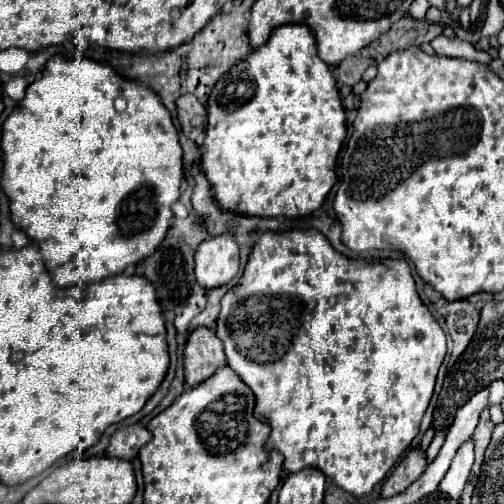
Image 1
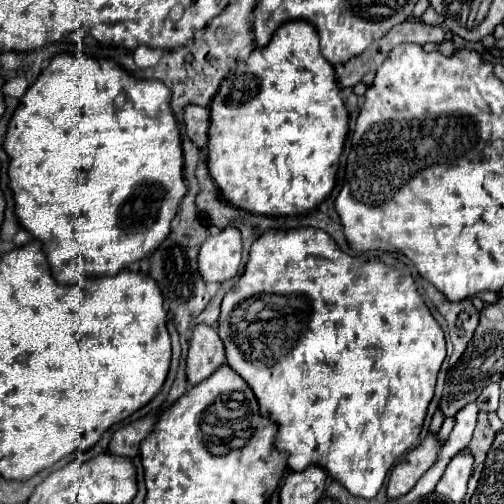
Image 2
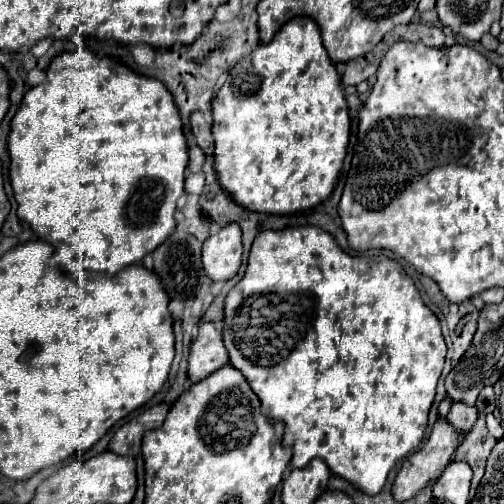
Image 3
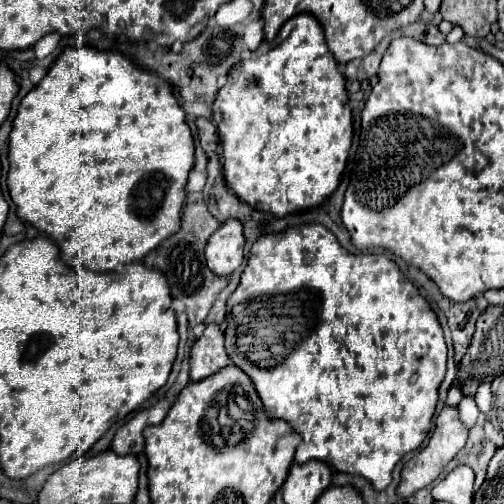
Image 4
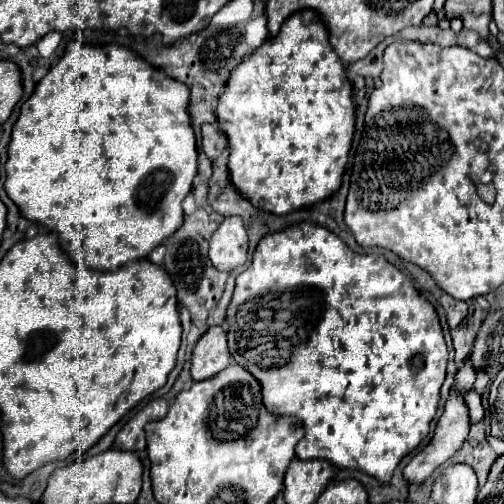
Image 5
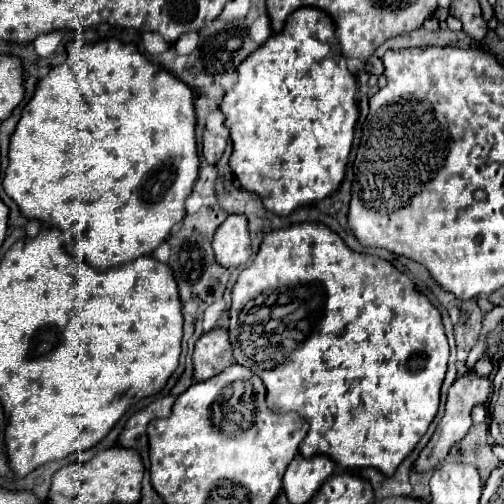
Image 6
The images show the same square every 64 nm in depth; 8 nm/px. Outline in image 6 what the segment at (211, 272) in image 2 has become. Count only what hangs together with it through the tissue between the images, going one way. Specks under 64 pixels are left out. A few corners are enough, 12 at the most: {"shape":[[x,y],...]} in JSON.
{"shape":[[230,214],[214,234],[224,268],[250,258],[248,222]]}

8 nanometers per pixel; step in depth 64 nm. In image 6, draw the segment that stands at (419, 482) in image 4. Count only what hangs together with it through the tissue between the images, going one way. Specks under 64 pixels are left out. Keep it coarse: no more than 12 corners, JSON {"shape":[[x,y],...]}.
{"shape":[[464,374],[448,390],[434,436],[414,460],[434,470],[468,434],[470,410],[490,396],[490,378]]}

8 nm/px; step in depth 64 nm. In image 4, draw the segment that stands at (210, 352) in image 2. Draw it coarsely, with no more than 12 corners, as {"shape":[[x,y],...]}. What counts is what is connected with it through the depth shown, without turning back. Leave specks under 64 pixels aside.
{"shape":[[208,324],[190,350],[190,380],[230,364],[224,332]]}

